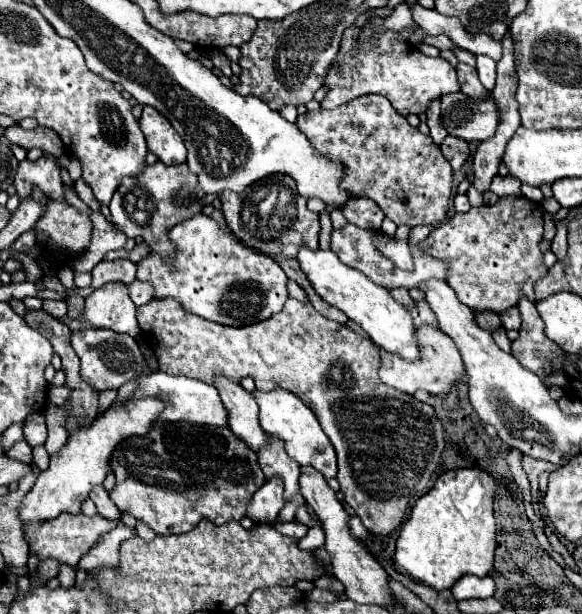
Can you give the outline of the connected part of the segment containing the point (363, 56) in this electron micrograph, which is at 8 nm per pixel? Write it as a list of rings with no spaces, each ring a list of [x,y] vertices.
[[[373,17],[371,25],[351,25],[343,31],[339,53],[325,77],[325,87],[329,91],[321,101],[323,109],[335,109],[355,97],[377,93],[387,97],[395,111],[405,117],[409,113],[425,113],[429,101],[459,91],[457,73],[443,57],[423,55],[415,45],[399,39],[395,31],[383,31],[381,25],[383,17]]]

